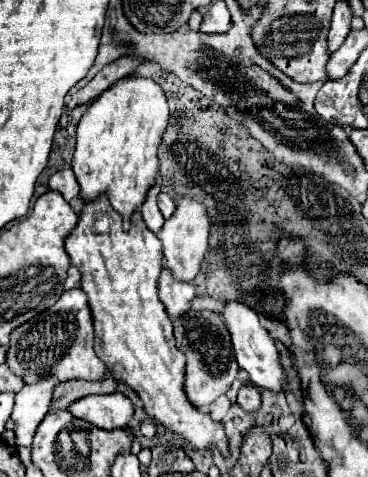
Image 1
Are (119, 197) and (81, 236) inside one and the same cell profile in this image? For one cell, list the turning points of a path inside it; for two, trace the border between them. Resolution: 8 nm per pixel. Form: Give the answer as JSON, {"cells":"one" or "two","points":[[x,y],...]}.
{"cells":"two","points":[[84,204],[96,200],[100,195],[105,195],[109,199],[111,206],[122,216],[122,227],[124,227],[124,229],[126,230]]}

